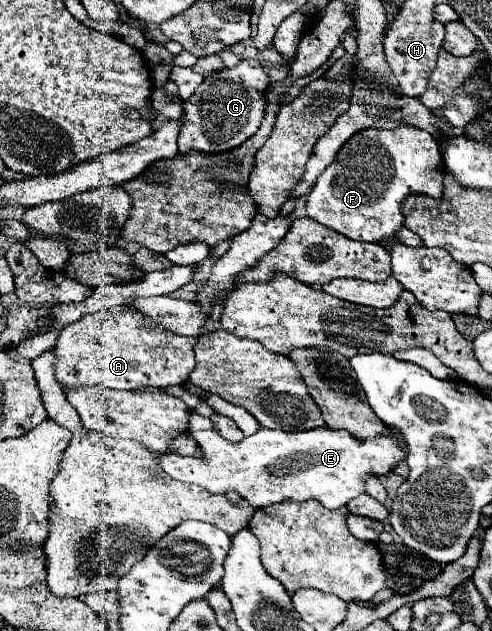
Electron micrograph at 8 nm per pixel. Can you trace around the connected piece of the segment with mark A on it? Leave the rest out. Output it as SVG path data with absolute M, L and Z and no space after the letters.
M99 311L81 317L79 321L67 325L55 343L55 379L61 387L93 387L103 385L109 389L143 389L143 387L167 387L167 385L183 385L187 375L195 369L195 343L197 337L183 337L155 325L151 317L143 313L113 313Z

